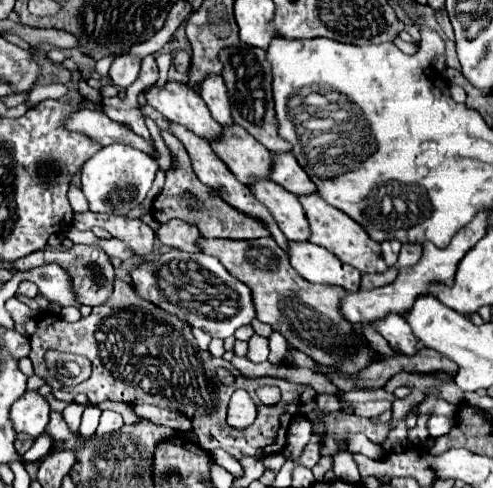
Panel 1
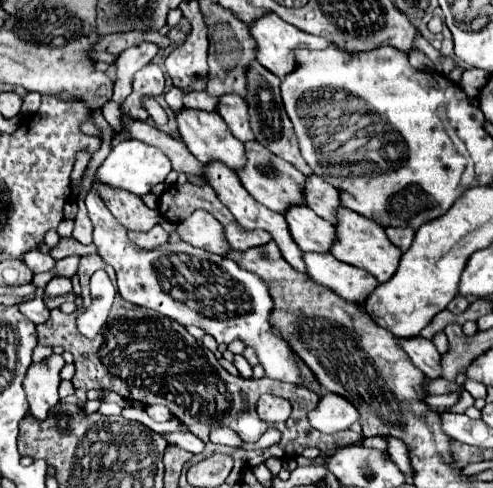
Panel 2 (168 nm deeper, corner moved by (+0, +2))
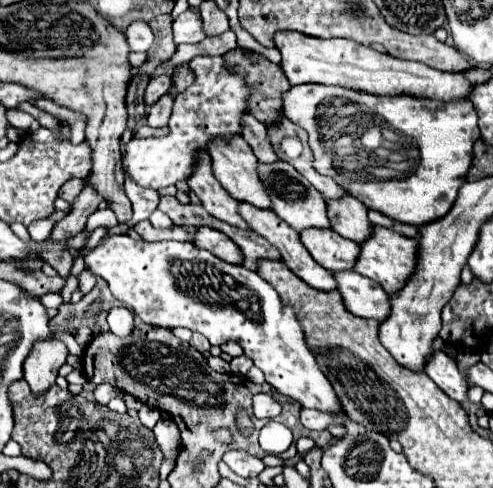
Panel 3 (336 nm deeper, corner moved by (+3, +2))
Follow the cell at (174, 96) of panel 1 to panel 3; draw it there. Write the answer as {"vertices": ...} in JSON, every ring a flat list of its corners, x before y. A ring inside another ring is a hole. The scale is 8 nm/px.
{"vertices":[[242,136,232,138,232,142,212,142,212,146,208,146,208,154,212,158,212,174,214,178,230,192,232,198,236,200,244,200,252,206,258,208,270,208,270,198,260,182,260,178,256,176,256,156,252,154,252,148,244,142]]}

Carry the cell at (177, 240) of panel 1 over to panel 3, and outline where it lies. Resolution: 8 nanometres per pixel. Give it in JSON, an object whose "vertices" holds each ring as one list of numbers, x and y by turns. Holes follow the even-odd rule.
{"vertices":[[198,226,196,228,196,234,194,234,192,244,198,246,198,248,204,248,208,252,212,252,214,256,222,258,224,262,242,264,240,248,226,234,220,234,218,230,212,230,208,226]]}

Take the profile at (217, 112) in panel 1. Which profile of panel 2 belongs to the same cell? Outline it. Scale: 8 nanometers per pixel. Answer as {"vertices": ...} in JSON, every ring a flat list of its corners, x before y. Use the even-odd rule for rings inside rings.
{"vertices":[[227,94,219,98,219,116,227,122,235,138,249,142,255,140,253,130,249,126,249,114,247,114,247,102,239,98,237,94]]}

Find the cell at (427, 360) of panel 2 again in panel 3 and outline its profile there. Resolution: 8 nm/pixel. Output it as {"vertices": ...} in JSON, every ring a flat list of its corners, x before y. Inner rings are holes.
{"vertices":[[436,350,424,364,424,372,440,386,440,390,444,390,450,398,454,398,456,402,466,402,466,382,460,376,456,362,444,354,442,350]]}

